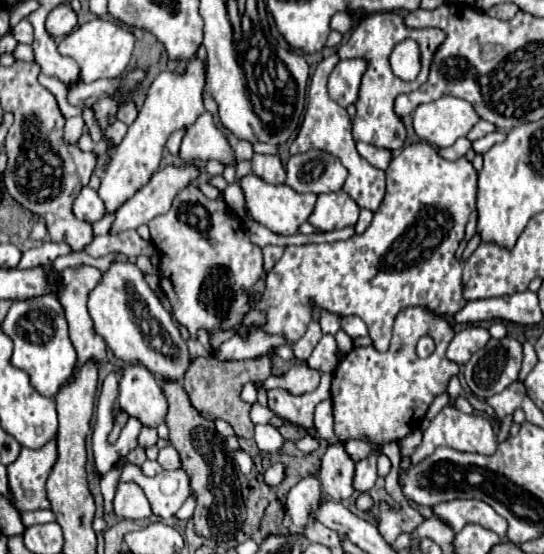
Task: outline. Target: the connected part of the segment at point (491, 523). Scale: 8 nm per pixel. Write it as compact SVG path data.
M458 498L438 504L434 508L434 514L446 524L450 524L454 532L462 530L462 526L468 522L476 522L488 530L494 530L500 538L506 538L506 520L486 502Z

